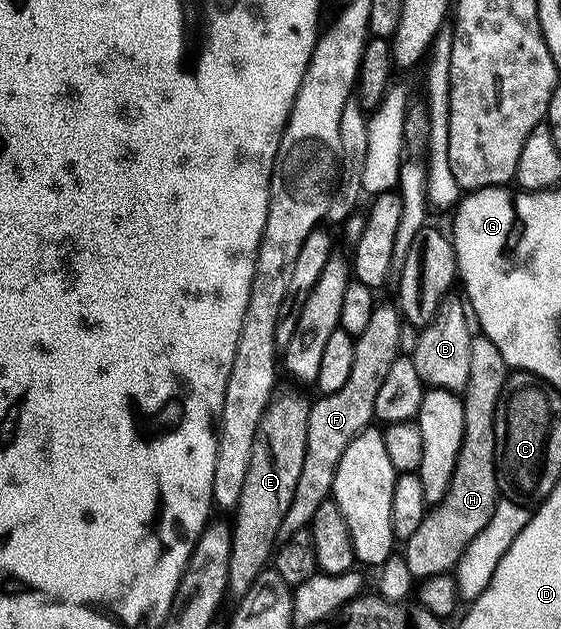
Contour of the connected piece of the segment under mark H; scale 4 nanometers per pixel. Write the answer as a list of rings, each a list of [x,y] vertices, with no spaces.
[[[484,336],[474,337],[471,376],[463,391],[463,448],[459,452],[459,464],[455,464],[455,476],[451,476],[451,488],[447,488],[447,496],[441,505],[430,509],[419,532],[415,532],[415,536],[403,546],[403,557],[414,580],[453,574],[475,536],[479,536],[479,532],[491,524],[491,516],[495,516],[495,508],[502,497],[495,460],[495,416],[510,373],[511,367],[505,363],[503,352],[495,348],[493,341]]]

